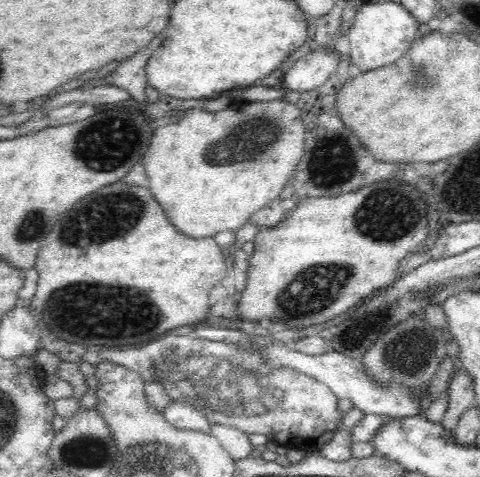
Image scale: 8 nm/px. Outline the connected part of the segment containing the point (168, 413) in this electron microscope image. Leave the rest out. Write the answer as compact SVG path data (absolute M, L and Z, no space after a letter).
M170 399L168 406L163 408L162 412L165 419L174 428L211 433L211 422L184 401L174 402Z

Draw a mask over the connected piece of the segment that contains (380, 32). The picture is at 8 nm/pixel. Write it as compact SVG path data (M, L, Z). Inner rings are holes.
M376 2L372 4L363 3L355 12L352 24L347 32L351 44L351 64L356 64L362 72L376 70L377 68L392 64L398 60L415 40L418 32L419 22L399 2Z

